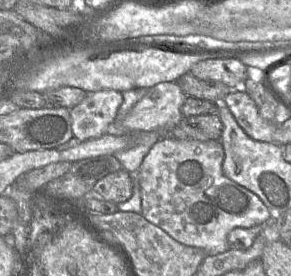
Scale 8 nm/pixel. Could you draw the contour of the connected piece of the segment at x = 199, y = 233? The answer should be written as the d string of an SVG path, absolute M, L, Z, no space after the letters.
M162 137L151 147L137 172L142 200L141 215L181 244L203 249L209 255L228 251L227 236L231 230L263 225L271 214L256 194L223 174L224 156L220 140L202 142Z

